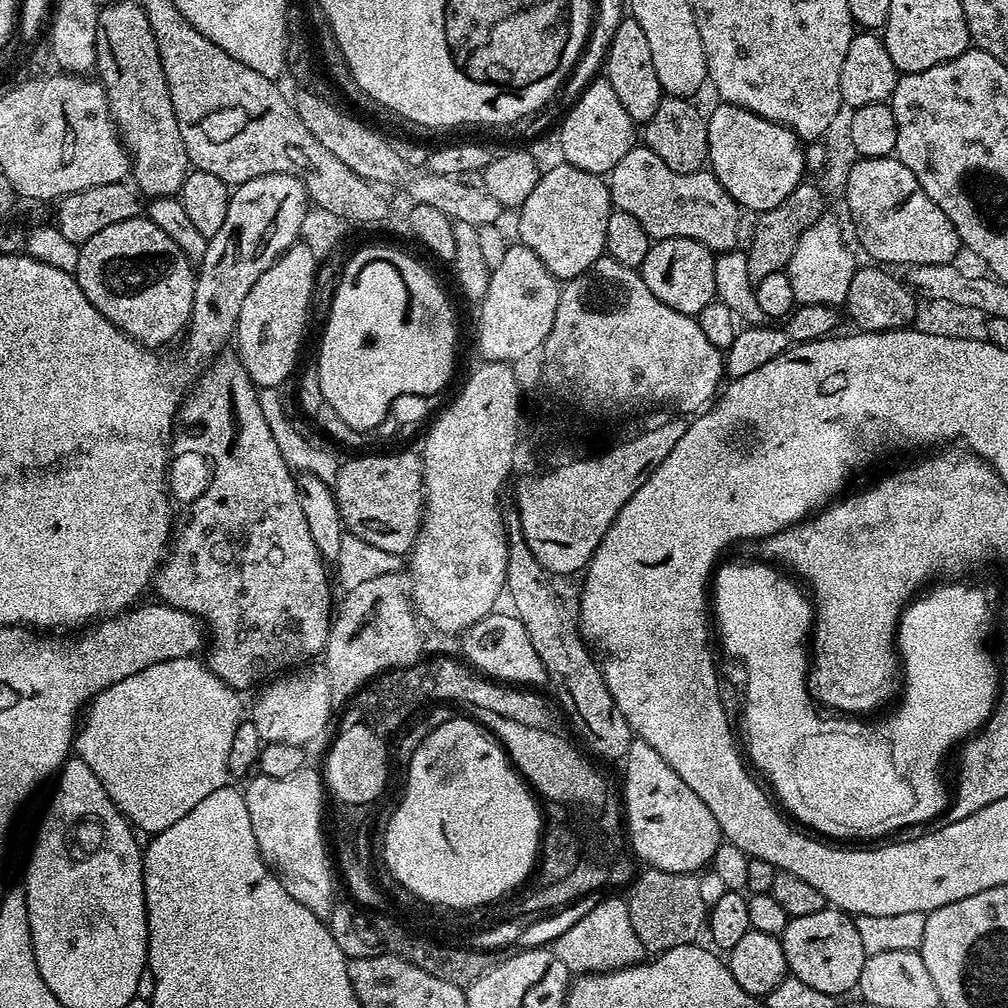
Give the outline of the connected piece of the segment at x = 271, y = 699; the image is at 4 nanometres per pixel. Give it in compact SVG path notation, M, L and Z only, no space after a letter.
M302 666L271 679L257 696L250 719L256 725L261 741L306 746L325 730L334 711L328 675L321 667L308 667L312 666Z

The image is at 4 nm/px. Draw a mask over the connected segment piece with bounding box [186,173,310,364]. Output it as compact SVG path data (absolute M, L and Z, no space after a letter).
M286 173L266 174L239 183L231 189L226 222L222 222L218 234L214 234L209 239L204 259L198 264L192 318L188 321L186 329L190 363L196 364L199 360L211 361L223 349L220 347L223 346L224 339L227 336L229 339L235 333L236 319L242 310L242 302L246 302L246 294L250 294L250 286L254 286L254 282L258 282L258 278L262 278L262 274L270 270L270 266L276 263L276 259L301 239L305 230L308 208L310 209L310 201L304 182Z

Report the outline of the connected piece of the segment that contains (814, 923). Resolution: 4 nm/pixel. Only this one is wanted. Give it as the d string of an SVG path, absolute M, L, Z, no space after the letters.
M826 906L818 910L818 914L802 914L789 919L786 930L780 936L780 945L786 954L786 962L791 975L802 978L806 986L814 986L814 990L822 990L822 994L830 994L837 998L843 997L843 992L848 992L860 983L862 966L865 962L862 950L862 938L858 938L855 919L847 912L841 912L839 908Z

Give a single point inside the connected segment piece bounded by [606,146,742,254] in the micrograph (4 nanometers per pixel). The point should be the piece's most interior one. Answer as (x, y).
(695, 206)

